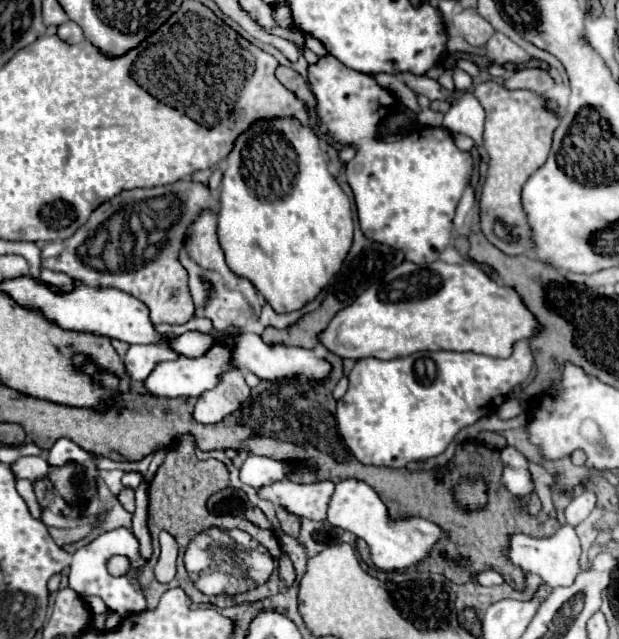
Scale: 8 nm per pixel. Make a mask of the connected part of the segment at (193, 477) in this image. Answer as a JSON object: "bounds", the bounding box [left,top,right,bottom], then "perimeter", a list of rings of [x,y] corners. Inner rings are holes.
{"bounds":[148,433,282,561],"perimeter":[[[184,433],[180,437],[180,445],[174,451],[168,451],[166,461],[158,467],[154,479],[148,485],[148,529],[152,535],[152,541],[158,543],[156,533],[160,531],[168,531],[170,535],[176,535],[176,541],[180,545],[180,555],[184,555],[188,543],[192,541],[194,535],[198,535],[200,531],[206,531],[208,527],[220,527],[220,529],[244,529],[246,533],[250,533],[256,541],[260,541],[270,555],[278,561],[282,551],[278,545],[278,539],[274,537],[272,531],[260,529],[252,523],[232,523],[232,517],[216,517],[206,509],[206,501],[212,493],[226,489],[230,485],[230,473],[226,469],[226,465],[218,459],[206,459],[200,461],[196,457],[196,447],[194,447],[194,437],[190,433]]]}

